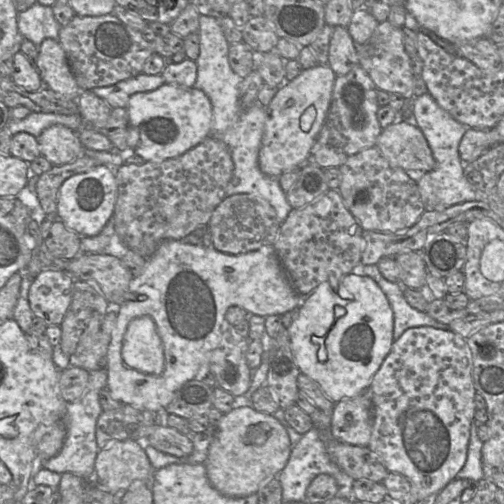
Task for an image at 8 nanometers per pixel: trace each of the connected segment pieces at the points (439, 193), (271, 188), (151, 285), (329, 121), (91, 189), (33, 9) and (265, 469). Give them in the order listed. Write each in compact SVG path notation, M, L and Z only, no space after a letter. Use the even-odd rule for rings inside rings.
M429 93L413 98L412 121L423 132L435 159L435 167L417 179L417 185L426 210L443 210L452 205L476 200L477 189L465 178L464 163L459 155L460 141L469 127L457 121L448 111L443 109Z
M200 15L199 30L200 52L195 60L197 78L194 88L202 90L212 104L212 125L210 136L225 143L234 162L234 171L226 189L226 197L235 194L251 194L266 199L275 209L277 218L282 224L292 207L287 201L279 179L264 174L259 167L259 152L262 145L264 129L267 121L267 110L258 102L251 107L242 108L239 101L239 85L243 78L231 68L228 60L230 44L226 40L216 18Z
M165 240L146 259L141 274L129 283L129 292L136 294L137 300L111 306L117 317L110 335L106 367L107 388L112 398L137 409L153 413L165 410L174 393L184 383L195 379L200 367L208 364L210 353L219 346L222 334L229 326L225 319L229 307L238 306L249 314L263 317L282 316L298 309L303 299L291 286L271 245L231 255L215 248ZM142 316L153 319L164 348L165 367L159 376L130 368L122 358L123 338L129 323Z
M360 65L355 66L346 75L336 77L326 120L306 163L323 169L339 168L352 155L363 149L375 147L383 129L377 119L377 91L376 85Z
M106 165L71 176L60 186L57 196L57 217L79 236L98 235L111 219L117 199L115 171Z
M36 2L27 10L18 13L17 27L22 38L39 47L47 38L58 40L61 25L54 17L52 6Z
M252 406L233 408L220 420L204 462L211 485L222 495L246 497L257 493L270 479L277 477L286 466L292 445L285 427L271 414L258 412Z

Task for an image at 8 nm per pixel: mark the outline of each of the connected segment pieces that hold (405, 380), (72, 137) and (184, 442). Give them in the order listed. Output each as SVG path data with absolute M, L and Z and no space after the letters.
M417 326L407 329L399 339L393 342L391 351L373 376L369 390L373 406L373 427L368 448L375 453L389 472L404 475L410 481L417 502L425 500L431 494L437 494L456 478L467 458L470 427L476 409L474 402L476 391L472 379L472 356L466 339L450 329L444 330L429 326Z
M53 125L45 129L37 138L40 155L53 166L75 161L84 155L84 147L78 134L63 125Z
M164 423L153 426L147 441L157 450L176 457L187 457L193 452L192 440Z

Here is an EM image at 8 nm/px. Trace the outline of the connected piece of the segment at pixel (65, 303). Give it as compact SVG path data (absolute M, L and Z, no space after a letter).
M55 270L40 272L33 278L28 301L33 314L47 326L60 325L72 301L74 279Z

